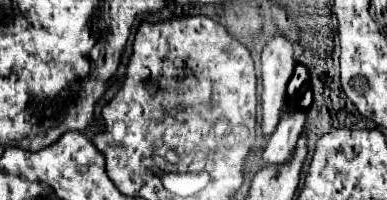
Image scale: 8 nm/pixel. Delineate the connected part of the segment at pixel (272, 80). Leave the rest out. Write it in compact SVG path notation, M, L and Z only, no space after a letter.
M275 36L263 48L261 54L263 64L263 92L261 92L261 106L263 106L263 144L265 150L269 136L277 128L281 108L285 106L285 88L293 76L295 60L293 60L293 46L283 36Z

